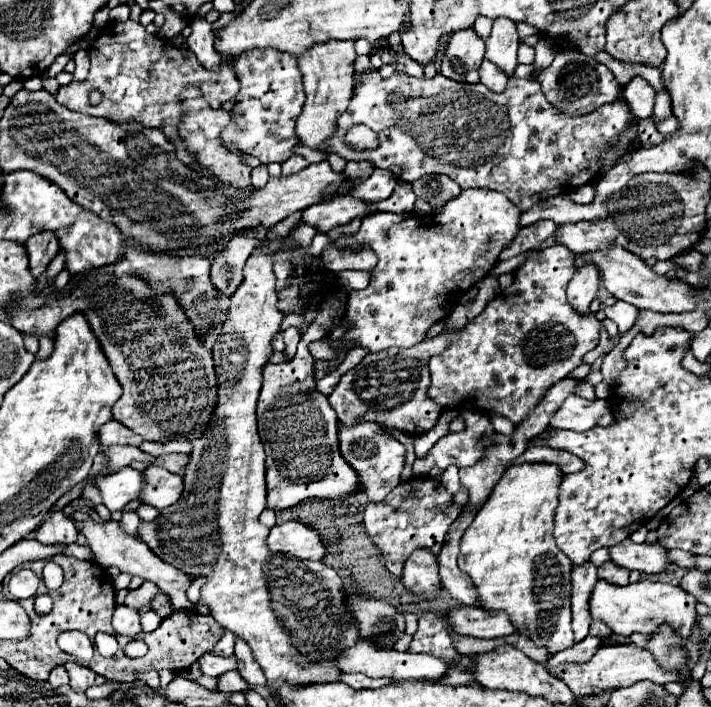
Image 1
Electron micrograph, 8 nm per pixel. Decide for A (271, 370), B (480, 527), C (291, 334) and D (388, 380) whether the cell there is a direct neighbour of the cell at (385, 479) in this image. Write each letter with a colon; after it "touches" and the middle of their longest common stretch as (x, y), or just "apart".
A: touches (347, 460)
B: apart
C: apart
D: touches (358, 422)

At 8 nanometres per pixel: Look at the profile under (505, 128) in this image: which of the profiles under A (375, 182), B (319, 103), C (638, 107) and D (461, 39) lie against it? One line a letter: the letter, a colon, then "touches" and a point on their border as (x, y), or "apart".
A: touches (388, 171)
B: touches (340, 116)
C: touches (629, 109)
D: touches (456, 80)

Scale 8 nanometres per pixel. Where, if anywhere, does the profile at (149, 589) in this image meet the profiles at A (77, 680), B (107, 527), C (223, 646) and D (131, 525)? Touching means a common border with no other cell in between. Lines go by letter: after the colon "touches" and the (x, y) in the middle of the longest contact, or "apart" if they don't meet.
A: apart
B: touches (154, 583)
C: apart
D: apart

